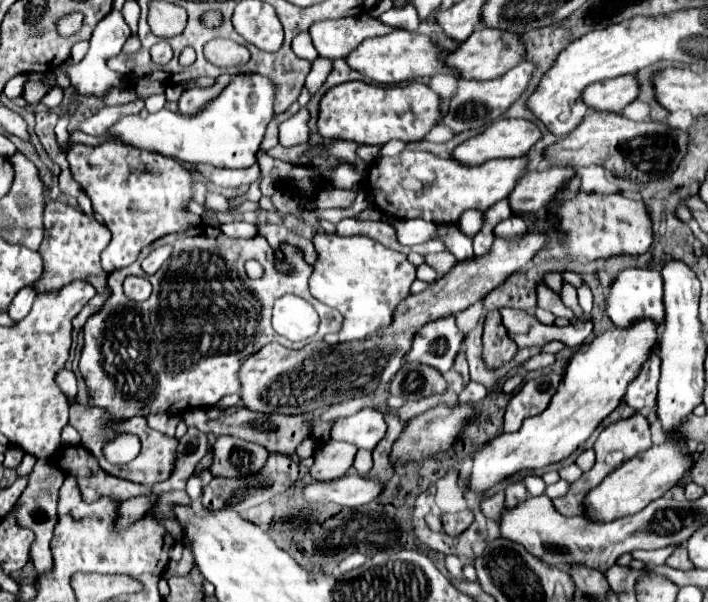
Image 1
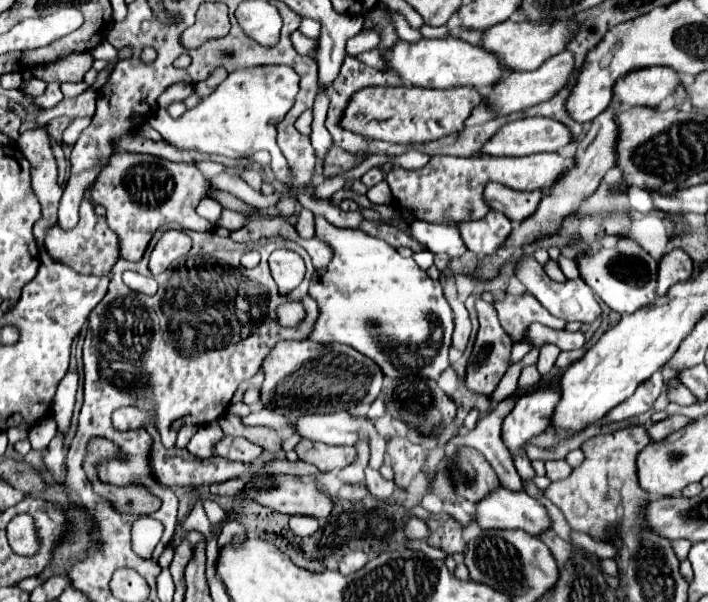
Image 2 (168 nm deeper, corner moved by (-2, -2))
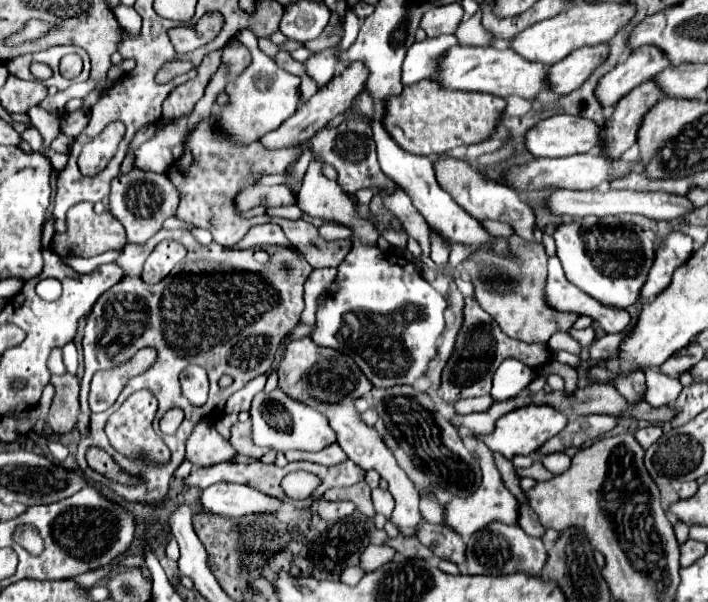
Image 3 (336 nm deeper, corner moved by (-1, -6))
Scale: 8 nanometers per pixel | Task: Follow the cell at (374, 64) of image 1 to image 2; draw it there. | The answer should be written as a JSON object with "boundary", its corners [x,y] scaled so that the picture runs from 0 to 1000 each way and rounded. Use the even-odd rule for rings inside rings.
{"boundary":[[[596,63],[588,73],[565,66],[545,90],[551,113],[582,143],[596,146],[644,146],[644,143],[698,143],[715,126],[715,113],[706,110],[706,96],[681,76],[664,76],[661,70],[644,63],[627,66],[602,66]]]}

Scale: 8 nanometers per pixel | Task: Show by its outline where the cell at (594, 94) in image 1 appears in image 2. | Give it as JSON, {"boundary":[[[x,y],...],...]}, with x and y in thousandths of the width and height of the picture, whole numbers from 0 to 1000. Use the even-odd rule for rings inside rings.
{"boundary":[[[946,110],[904,113],[870,136],[867,166],[887,176],[927,176],[938,163],[949,159],[958,143],[960,126]]]}

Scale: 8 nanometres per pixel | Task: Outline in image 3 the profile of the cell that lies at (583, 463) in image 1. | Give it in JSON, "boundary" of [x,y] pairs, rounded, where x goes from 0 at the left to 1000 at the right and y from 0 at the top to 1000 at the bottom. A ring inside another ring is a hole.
{"boundary":[[[784,751],[784,754],[770,757],[767,771],[770,771],[770,777],[778,781],[781,787],[792,787],[792,784],[798,784],[798,781],[806,774],[806,761],[804,761],[801,754],[795,754],[795,751]]]}

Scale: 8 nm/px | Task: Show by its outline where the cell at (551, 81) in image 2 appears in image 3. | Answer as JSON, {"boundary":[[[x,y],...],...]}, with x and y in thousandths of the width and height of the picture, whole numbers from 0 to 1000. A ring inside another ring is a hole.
{"boundary":[[[855,73],[809,83],[801,96],[775,110],[773,120],[775,150],[790,159],[806,156],[832,130],[832,123],[855,100],[855,93],[857,93]]]}

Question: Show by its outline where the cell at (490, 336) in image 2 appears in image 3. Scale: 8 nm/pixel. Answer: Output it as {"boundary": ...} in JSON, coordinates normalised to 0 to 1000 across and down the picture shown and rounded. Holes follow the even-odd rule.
{"boundary":[[[660,495],[657,498],[654,548],[651,548],[651,555],[645,561],[640,591],[637,591],[634,605],[629,608],[629,615],[626,615],[626,635],[623,635],[620,654],[626,658],[626,664],[631,664],[637,671],[643,671],[651,661],[691,654],[694,651],[694,628],[696,628],[699,615],[705,611],[705,605],[713,595],[733,595],[744,608],[761,611],[764,605],[778,598],[778,585],[775,585],[773,575],[758,575],[758,571],[747,575],[742,568],[722,565],[719,558],[713,558],[708,551],[702,535],[677,508],[677,502],[671,502],[671,495]]]}

